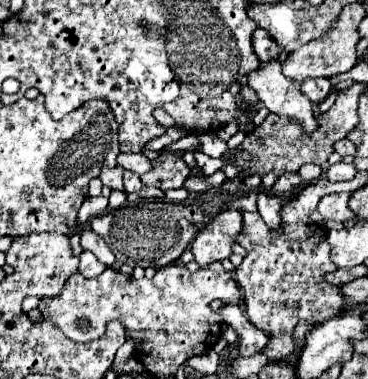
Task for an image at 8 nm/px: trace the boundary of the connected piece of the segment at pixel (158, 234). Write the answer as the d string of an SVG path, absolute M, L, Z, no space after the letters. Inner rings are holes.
M138 201L122 209L108 211L90 221L94 229L112 249L118 263L130 267L166 267L176 261L204 227L206 213L198 205L174 205L164 201ZM94 225L94 227L92 227Z

